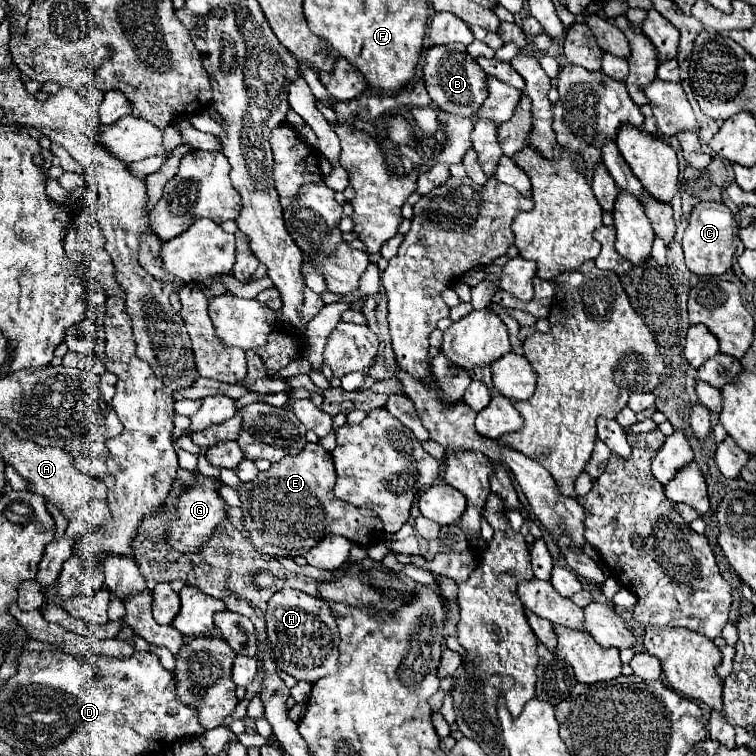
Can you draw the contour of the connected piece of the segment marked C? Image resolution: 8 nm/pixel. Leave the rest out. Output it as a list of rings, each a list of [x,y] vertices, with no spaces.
[[[704,201],[698,203],[688,219],[688,227],[682,239],[686,267],[696,275],[724,275],[732,267],[732,257],[736,251],[734,241],[734,217],[724,203]]]

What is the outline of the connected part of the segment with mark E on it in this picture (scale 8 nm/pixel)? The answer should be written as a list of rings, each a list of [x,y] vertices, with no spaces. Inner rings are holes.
[[[308,443],[298,457],[284,457],[272,463],[268,471],[260,471],[254,481],[242,485],[240,509],[244,511],[244,529],[250,533],[248,541],[262,555],[288,559],[304,555],[306,549],[312,549],[326,535],[342,535],[362,547],[380,543],[384,539],[380,517],[372,509],[358,509],[336,499],[332,493],[334,485],[332,455],[318,443]]]

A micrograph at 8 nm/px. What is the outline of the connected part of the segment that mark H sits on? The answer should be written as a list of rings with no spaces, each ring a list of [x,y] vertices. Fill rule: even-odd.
[[[282,589],[268,601],[266,633],[272,645],[272,657],[276,665],[298,681],[316,683],[318,679],[338,671],[338,625],[330,615],[330,607],[324,599],[306,595],[296,589]]]

